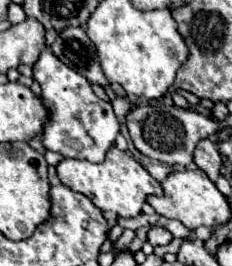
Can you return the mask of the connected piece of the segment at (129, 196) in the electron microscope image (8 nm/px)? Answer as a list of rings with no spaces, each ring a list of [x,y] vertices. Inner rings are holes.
[[[110,147],[102,163],[88,163],[80,159],[62,159],[56,167],[60,181],[86,195],[98,209],[114,211],[118,217],[136,217],[142,211],[142,205],[148,195],[162,195],[160,183],[132,157],[130,151],[120,151]]]

